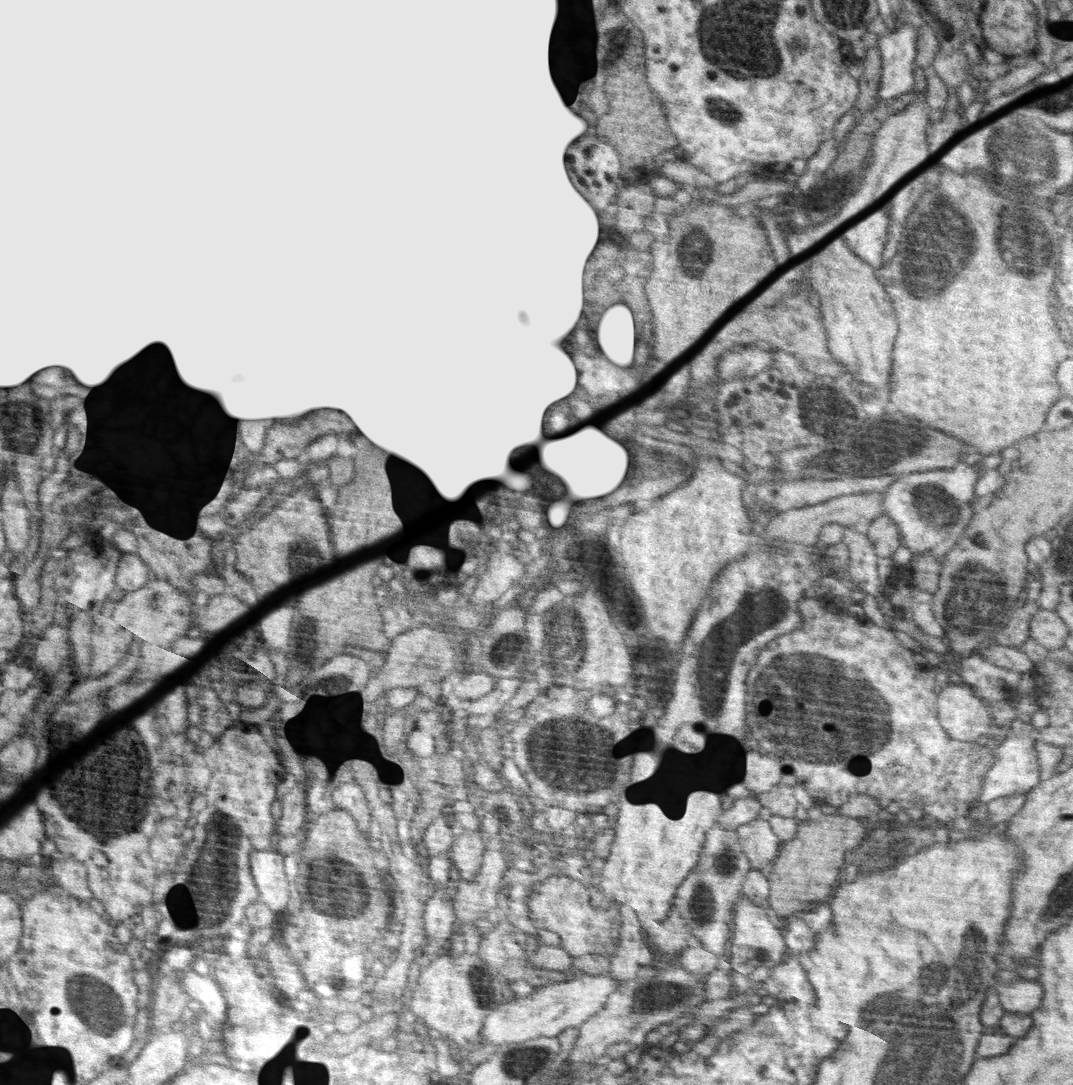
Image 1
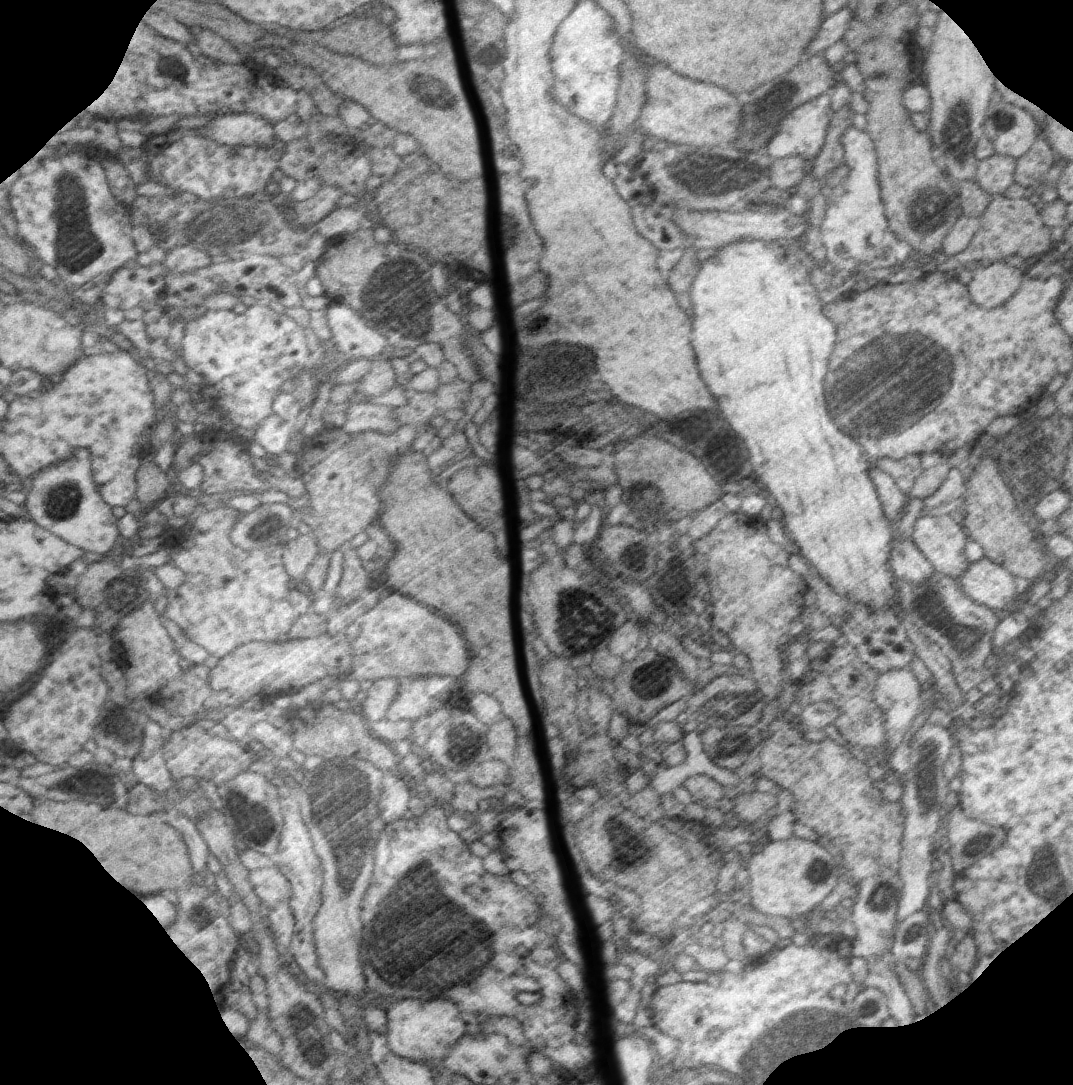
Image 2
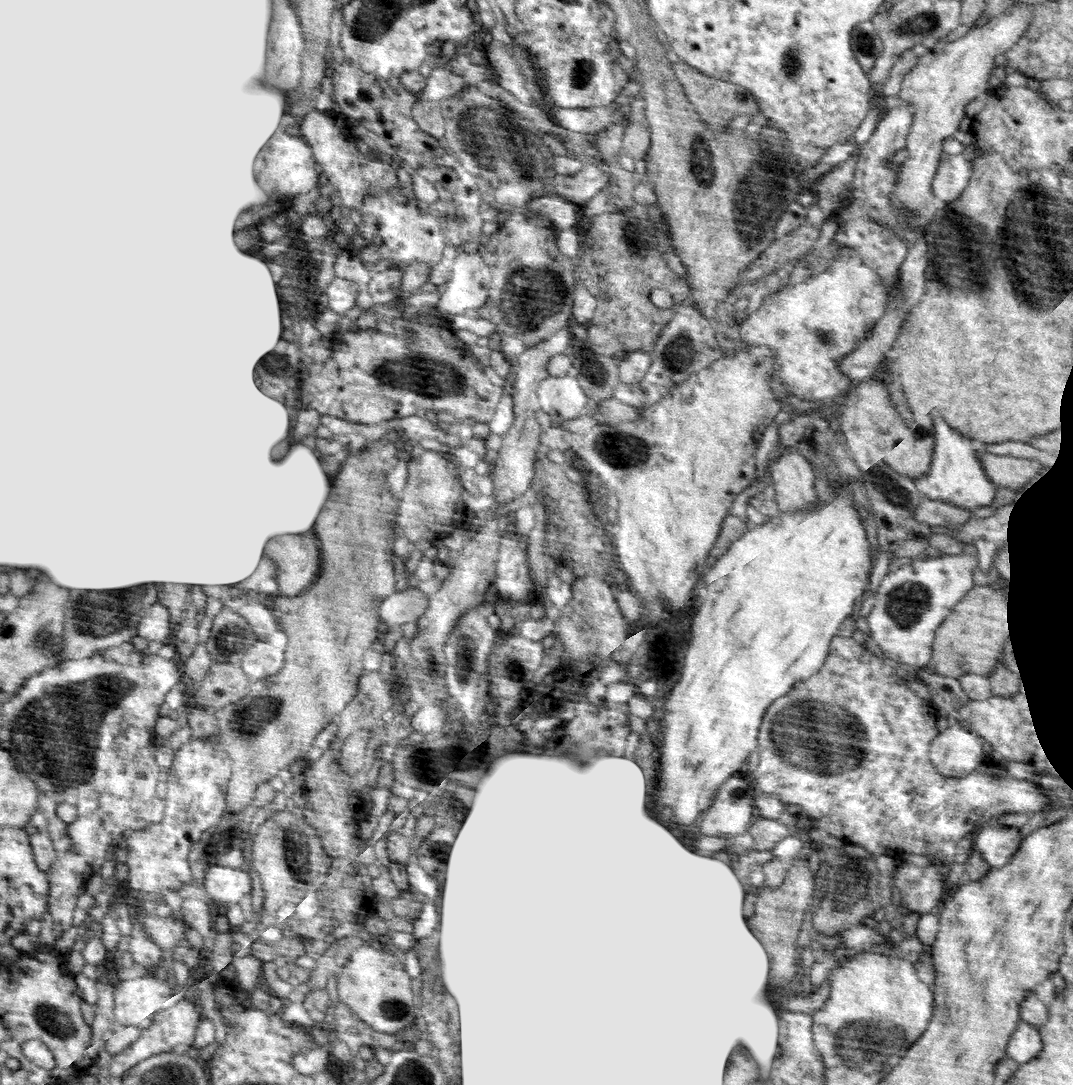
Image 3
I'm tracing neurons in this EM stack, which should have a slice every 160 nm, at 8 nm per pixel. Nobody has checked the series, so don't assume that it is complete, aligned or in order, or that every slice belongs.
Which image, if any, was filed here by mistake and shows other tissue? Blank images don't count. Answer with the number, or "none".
none

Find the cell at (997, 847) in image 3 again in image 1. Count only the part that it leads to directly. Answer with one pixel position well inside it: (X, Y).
(1016, 769)

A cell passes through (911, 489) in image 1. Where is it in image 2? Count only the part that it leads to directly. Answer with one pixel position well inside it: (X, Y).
(803, 131)

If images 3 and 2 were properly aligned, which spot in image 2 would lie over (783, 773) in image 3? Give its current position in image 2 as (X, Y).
(895, 436)

